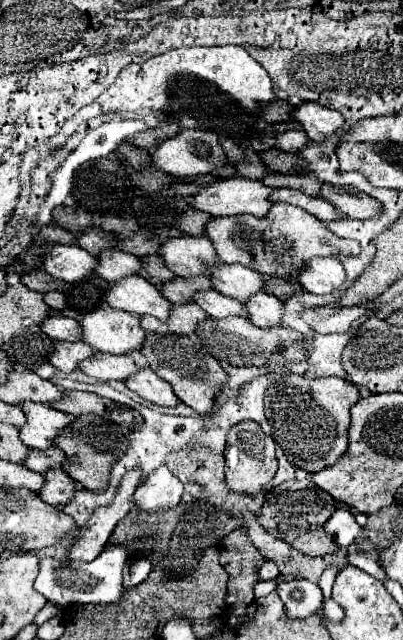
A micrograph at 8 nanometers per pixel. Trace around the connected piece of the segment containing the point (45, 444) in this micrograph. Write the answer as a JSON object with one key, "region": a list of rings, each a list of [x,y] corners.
{"region":[[[23,401],[21,409],[25,413],[25,425],[17,429],[21,441],[25,441],[31,449],[49,449],[57,433],[71,423],[69,415],[53,409],[51,405]]]}

